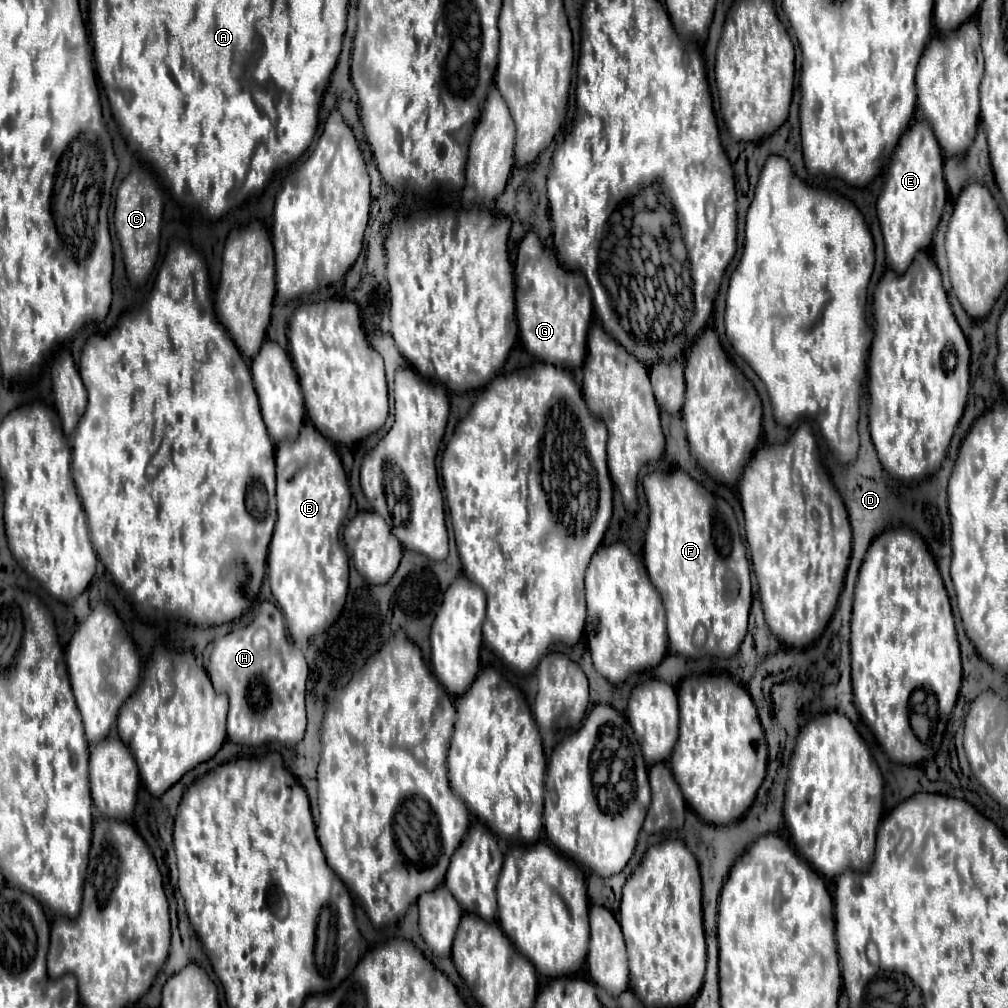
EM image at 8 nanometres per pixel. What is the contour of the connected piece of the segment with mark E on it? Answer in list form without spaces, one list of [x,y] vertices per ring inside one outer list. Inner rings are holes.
[[[913,122],[905,130],[901,142],[897,144],[897,150],[893,152],[889,176],[877,200],[877,216],[885,238],[887,266],[891,270],[903,274],[915,254],[931,244],[945,202],[947,184],[943,178],[941,146],[937,146],[937,138],[933,138],[933,130],[929,130],[925,122]]]

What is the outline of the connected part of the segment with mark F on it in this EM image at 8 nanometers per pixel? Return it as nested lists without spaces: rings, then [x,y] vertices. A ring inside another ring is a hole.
[[[673,466],[671,470],[651,472],[643,480],[643,490],[649,506],[643,560],[667,612],[669,650],[689,658],[697,658],[697,652],[709,652],[713,656],[733,656],[747,632],[747,618],[751,610],[749,562],[739,536],[739,524],[733,508],[729,506],[729,502],[703,488],[679,466]],[[697,624],[703,624],[707,630],[707,642],[703,646],[693,644],[693,632]]]

